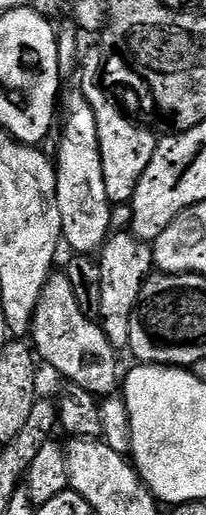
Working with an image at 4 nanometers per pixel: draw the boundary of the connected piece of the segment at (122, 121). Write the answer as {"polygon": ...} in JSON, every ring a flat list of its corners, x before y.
{"polygon":[[91,62,84,64,81,89,85,100,89,100,89,108,93,108,93,116,97,118,97,140,101,152,101,172,105,176,105,192,112,204,130,203,145,168,149,168,149,160,153,160,156,135,151,135,152,131,146,125,128,117,119,103,103,89,96,63,95,66]]}

